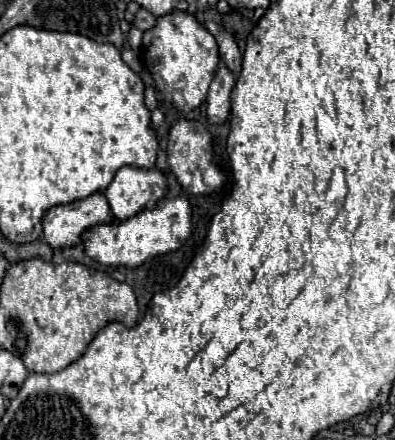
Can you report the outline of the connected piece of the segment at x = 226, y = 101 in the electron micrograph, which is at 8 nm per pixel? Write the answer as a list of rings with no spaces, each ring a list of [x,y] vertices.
[[[220,65],[214,75],[214,81],[210,83],[206,101],[206,115],[212,125],[222,125],[228,119],[232,87],[234,87],[234,75],[226,65]]]

